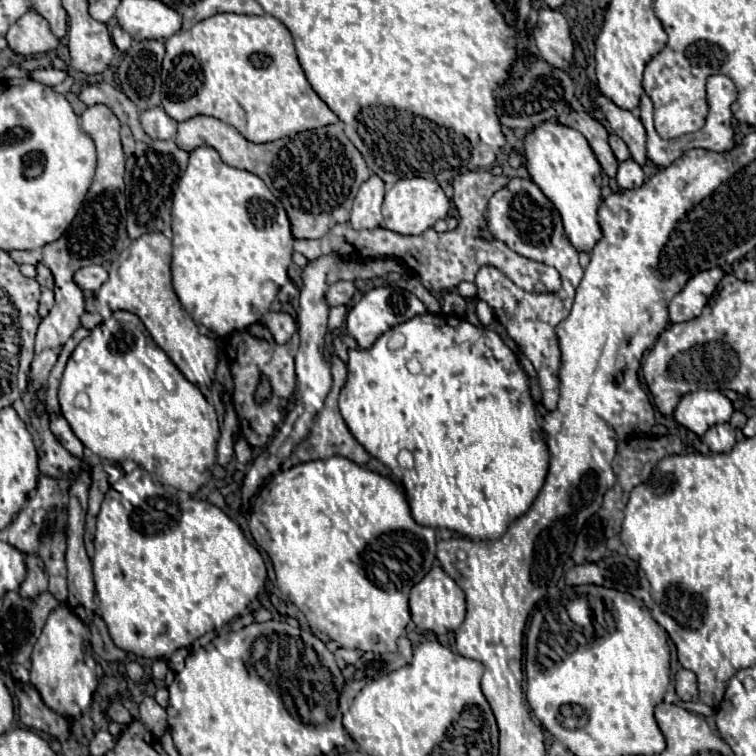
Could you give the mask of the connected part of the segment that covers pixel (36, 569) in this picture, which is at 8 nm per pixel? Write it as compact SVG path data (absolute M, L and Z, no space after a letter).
M30 555L26 557L26 569L28 569L28 575L22 587L18 589L18 593L22 599L36 599L48 589L46 571L42 571L42 567L38 565L38 559L30 559Z

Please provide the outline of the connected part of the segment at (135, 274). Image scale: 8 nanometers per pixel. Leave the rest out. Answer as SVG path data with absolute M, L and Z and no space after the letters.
M154 233L154 235L142 235L142 239L132 241L122 253L120 257L112 263L110 267L110 279L100 287L100 291L96 293L96 303L98 303L98 311L102 313L102 305L108 305L110 311L130 311L136 313L144 327L150 331L152 339L156 341L156 345L160 349L166 351L166 355L172 359L172 363L180 369L180 373L194 385L198 387L210 387L216 379L216 343L198 333L196 323L192 321L192 317L182 309L174 289L172 289L172 273L170 273L170 261L172 261L172 243L170 239L166 239L162 233Z

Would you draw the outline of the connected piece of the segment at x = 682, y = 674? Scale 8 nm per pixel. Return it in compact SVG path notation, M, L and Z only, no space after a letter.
M680 669L676 673L676 693L684 701L698 701L698 689L696 689L696 675L688 669Z

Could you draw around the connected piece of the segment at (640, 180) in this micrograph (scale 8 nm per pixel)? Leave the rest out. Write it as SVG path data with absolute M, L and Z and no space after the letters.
M632 159L622 161L618 167L618 175L616 181L622 189L638 189L644 185L644 171L638 163L634 163Z

